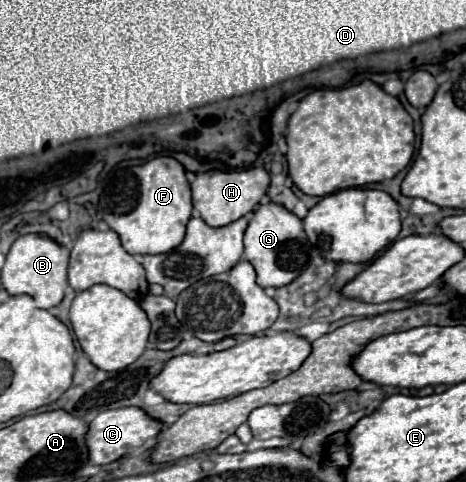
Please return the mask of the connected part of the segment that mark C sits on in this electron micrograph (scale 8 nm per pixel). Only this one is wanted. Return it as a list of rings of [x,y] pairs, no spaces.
[[[126,406],[120,410],[106,410],[104,414],[98,414],[90,422],[90,430],[86,434],[86,444],[90,448],[90,464],[104,466],[114,460],[120,460],[130,448],[138,448],[146,440],[156,438],[160,434],[160,430],[164,430],[164,422],[148,416],[138,406]]]

